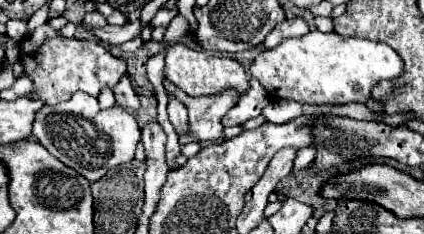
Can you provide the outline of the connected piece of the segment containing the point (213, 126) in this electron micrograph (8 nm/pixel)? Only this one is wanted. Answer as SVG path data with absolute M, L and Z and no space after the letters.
M163 80L167 92L173 92L177 100L181 100L189 112L189 136L179 136L179 144L187 142L213 142L223 138L221 118L227 114L233 104L237 104L237 92L221 92L217 96L185 96L185 92L177 90L175 84Z

